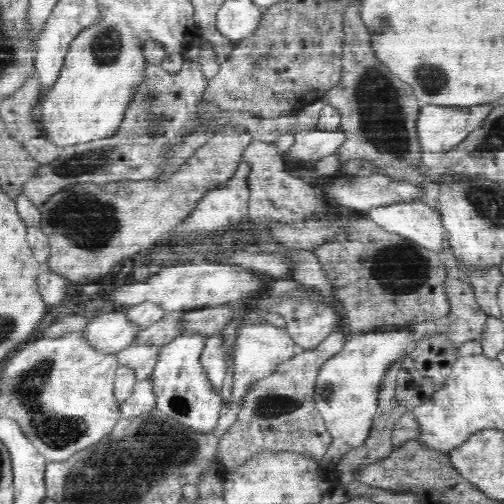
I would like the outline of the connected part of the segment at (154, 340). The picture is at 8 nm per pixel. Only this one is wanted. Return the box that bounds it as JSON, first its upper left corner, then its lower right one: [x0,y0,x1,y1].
[137,311,190,344]

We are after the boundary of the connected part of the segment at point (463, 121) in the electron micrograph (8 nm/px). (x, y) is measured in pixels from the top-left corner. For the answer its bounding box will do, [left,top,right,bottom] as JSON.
[416,105,493,152]

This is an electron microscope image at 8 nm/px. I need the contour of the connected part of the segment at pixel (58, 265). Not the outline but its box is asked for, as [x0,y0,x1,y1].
[38,125,253,282]

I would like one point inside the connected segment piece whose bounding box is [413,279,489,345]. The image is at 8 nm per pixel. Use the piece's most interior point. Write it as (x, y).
(465, 320)

